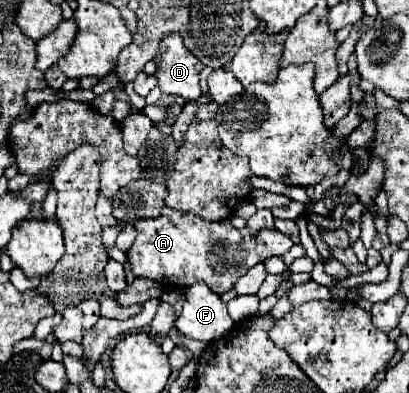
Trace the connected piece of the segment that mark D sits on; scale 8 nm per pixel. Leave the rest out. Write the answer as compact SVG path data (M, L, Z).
M168 34L160 42L154 64L158 66L154 76L164 94L182 96L188 102L200 98L200 72L204 70L204 64L184 48L180 34Z

